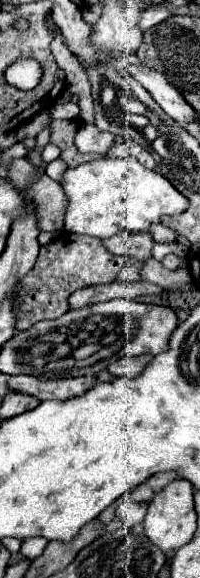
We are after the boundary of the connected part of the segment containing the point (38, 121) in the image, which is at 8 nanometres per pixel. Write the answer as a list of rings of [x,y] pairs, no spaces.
[[[46,111],[46,113],[38,113],[38,115],[36,115],[24,129],[18,129],[18,141],[24,139],[24,137],[28,137],[28,135],[36,137],[44,127],[48,127],[50,121],[52,121],[52,113],[50,113],[50,111]]]

